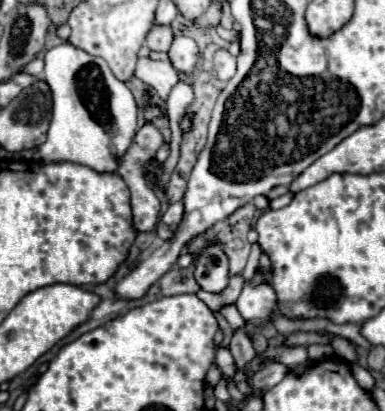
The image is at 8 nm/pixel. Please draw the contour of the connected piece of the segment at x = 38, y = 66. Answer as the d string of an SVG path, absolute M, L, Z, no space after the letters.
M32 59L28 65L24 65L20 69L20 73L28 73L28 75L34 75L34 77L42 77L42 71L44 71L44 61L42 59Z

